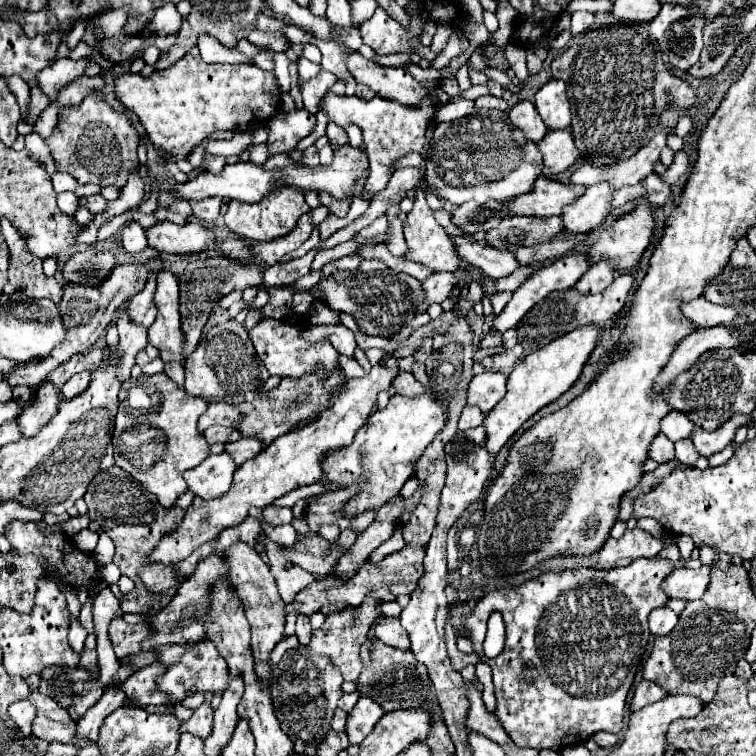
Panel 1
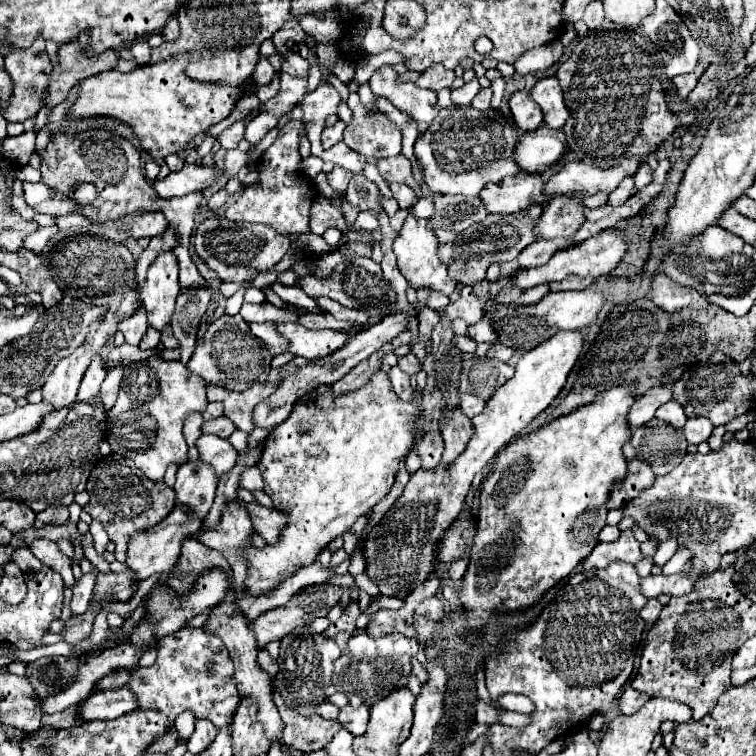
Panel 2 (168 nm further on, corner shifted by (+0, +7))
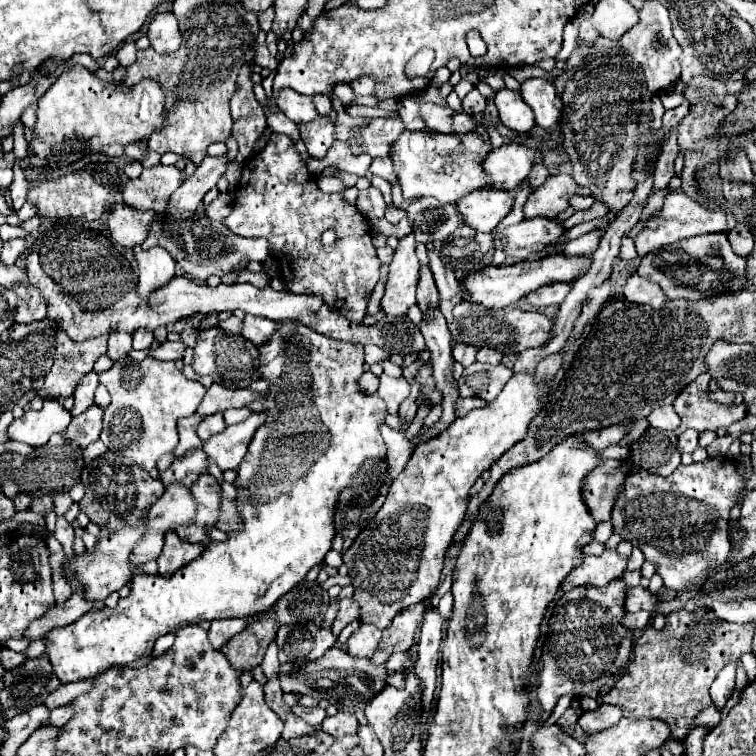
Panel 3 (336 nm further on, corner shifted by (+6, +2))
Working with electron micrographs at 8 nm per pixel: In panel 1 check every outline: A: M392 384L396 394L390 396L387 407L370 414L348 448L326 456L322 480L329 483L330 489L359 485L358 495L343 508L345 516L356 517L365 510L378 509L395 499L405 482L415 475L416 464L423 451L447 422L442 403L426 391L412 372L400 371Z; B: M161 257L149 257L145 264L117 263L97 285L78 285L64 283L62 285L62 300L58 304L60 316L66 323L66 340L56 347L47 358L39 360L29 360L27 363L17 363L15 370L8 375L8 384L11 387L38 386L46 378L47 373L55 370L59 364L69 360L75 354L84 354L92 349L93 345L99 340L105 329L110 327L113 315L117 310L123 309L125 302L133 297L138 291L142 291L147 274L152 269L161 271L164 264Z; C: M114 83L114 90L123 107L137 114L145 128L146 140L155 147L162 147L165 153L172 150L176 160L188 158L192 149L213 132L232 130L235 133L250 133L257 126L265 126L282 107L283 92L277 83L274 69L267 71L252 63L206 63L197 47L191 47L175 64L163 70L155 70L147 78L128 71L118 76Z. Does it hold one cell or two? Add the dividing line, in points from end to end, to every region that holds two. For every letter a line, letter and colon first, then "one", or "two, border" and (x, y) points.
A: two, border (425, 391), (423, 390), (418, 395), (413, 396), (396, 393)
B: one
C: one

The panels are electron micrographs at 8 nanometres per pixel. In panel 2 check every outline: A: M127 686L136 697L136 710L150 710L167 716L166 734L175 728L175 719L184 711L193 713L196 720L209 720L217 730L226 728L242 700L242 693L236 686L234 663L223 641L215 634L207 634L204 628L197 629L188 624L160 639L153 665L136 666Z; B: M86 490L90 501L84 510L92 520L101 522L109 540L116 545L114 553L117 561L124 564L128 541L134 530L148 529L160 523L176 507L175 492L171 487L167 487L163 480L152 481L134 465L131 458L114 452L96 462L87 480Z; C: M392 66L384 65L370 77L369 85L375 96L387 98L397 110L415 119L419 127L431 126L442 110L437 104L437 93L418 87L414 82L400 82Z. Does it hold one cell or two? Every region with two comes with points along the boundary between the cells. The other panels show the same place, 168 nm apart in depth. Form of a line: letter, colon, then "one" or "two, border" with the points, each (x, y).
A: one
B: one
C: one

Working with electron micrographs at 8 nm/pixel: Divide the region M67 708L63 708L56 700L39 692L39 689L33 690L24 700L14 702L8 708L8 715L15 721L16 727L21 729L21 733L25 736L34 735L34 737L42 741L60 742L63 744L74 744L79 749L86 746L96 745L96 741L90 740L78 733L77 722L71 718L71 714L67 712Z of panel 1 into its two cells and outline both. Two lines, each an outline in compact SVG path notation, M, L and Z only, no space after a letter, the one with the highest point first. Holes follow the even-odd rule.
M33 690L29 699L36 709L36 719L32 723L32 735L42 741L74 744L79 749L96 745L78 733L77 722L71 718L67 708L63 708L56 700Z
M28 697L14 702L8 708L8 715L15 721L16 727L21 729L25 736L32 735L32 723L36 719L36 709Z

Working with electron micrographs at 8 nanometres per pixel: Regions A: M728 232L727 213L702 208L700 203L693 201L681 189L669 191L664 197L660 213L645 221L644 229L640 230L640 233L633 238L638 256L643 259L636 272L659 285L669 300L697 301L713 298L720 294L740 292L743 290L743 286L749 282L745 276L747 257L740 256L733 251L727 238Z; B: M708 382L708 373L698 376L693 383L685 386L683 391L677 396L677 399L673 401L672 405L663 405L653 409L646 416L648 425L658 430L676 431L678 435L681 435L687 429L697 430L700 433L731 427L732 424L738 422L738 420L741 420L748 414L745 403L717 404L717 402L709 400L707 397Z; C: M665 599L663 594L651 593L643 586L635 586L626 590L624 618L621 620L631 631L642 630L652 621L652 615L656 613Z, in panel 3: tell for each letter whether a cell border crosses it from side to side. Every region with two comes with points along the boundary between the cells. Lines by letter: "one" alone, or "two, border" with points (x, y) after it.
A: two, border (726, 234), (721, 231), (701, 232), (683, 237), (641, 256)
B: two, border (672, 404), (679, 418), (679, 425), (676, 431)
C: two, border (626, 613), (641, 609), (653, 613)

